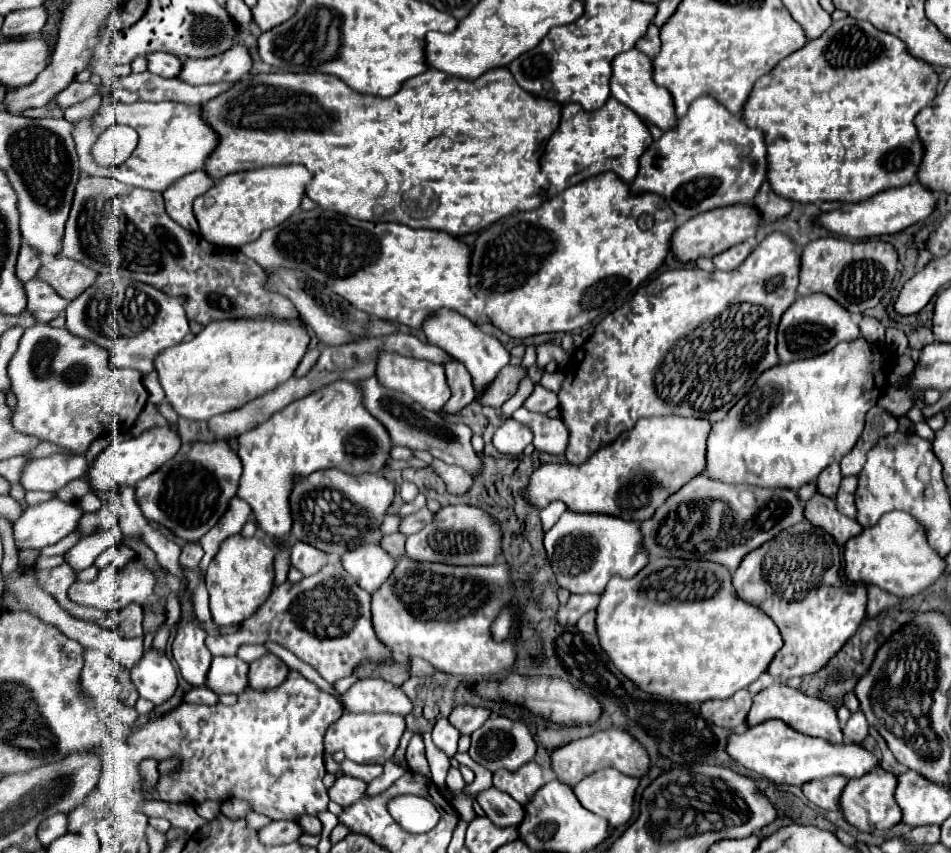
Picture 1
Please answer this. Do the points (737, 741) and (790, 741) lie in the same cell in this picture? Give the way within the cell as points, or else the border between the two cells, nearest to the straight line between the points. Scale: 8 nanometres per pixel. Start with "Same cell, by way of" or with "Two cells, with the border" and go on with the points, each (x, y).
Same cell, by way of (782, 750)

